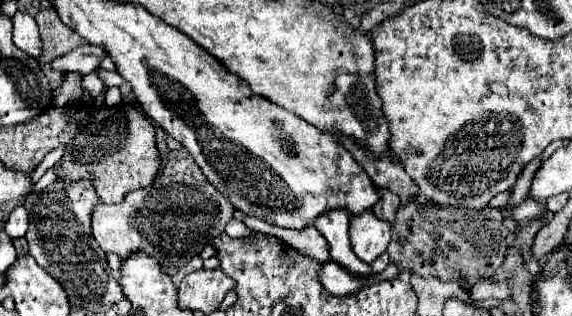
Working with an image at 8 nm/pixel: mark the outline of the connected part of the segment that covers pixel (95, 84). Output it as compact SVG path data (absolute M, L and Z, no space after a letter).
M94 71L94 73L90 73L90 75L84 77L84 87L86 87L86 91L88 91L92 97L96 97L98 93L104 91L106 85L104 85L104 81L102 81L96 71Z

